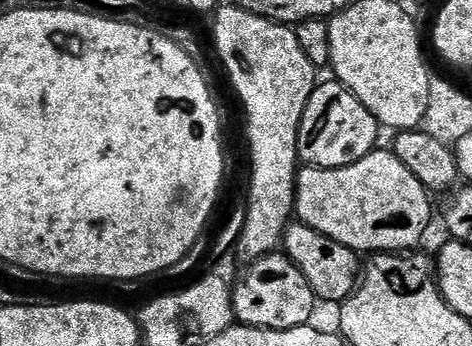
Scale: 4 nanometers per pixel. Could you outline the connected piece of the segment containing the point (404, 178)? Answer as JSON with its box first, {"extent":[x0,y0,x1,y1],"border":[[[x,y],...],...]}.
{"extent":[294,148,430,252],"border":[[[376,148],[364,160],[356,160],[356,164],[348,164],[335,170],[315,170],[302,168],[296,179],[294,205],[297,221],[308,228],[336,240],[336,244],[344,244],[349,250],[363,252],[410,252],[422,242],[426,229],[430,226],[430,199],[424,184],[420,182],[400,162],[389,149]]]}

